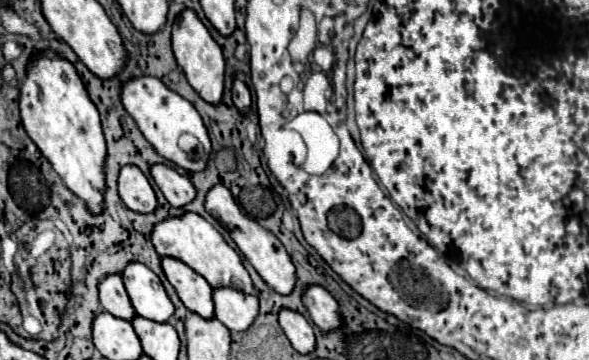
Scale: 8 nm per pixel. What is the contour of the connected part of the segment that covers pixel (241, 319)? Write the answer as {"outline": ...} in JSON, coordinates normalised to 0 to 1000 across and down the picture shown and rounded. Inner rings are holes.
{"outline":[[[396,797],[362,803],[365,881],[392,919],[416,919],[440,869],[440,836],[433,819],[419,819]]]}

